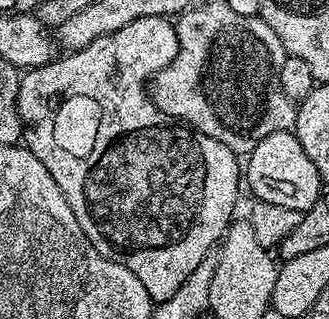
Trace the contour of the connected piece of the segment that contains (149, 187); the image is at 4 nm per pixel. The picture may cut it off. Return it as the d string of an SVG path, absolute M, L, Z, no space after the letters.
M151 16L150 18L138 18L138 22L130 22L130 26L122 26L122 30L114 30L114 34L106 34L102 38L94 38L90 46L79 48L76 52L68 52L64 57L53 58L49 64L43 64L37 68L29 68L20 77L18 86L18 114L22 118L24 134L23 143L50 170L50 178L58 182L58 190L70 202L70 210L74 210L74 218L78 218L78 226L90 238L94 250L130 270L142 286L150 294L154 302L169 300L190 278L190 274L198 267L198 262L206 258L223 240L229 224L234 219L232 211L236 208L236 195L242 192L242 164L238 161L237 153L231 152L222 142L214 142L206 134L197 132L195 128L189 128L186 124L170 122L170 117L152 101L149 89L145 87L156 73L162 71L166 66L170 66L172 59L178 54L178 34L176 25L167 16Z

